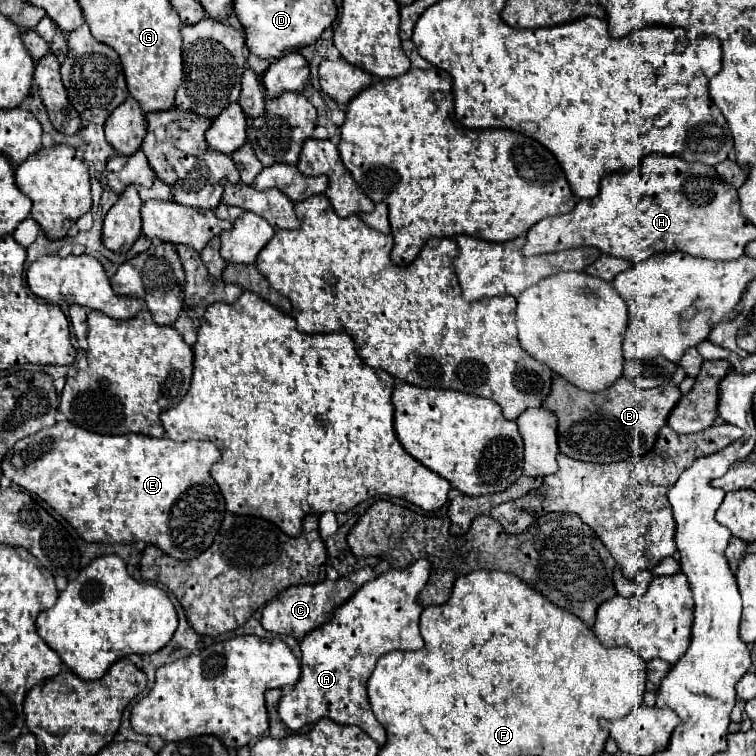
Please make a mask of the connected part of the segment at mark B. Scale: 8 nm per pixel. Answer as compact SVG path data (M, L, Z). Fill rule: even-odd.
M554 376L552 392L544 408L558 416L560 452L584 462L620 462L632 456L644 456L654 446L658 430L666 424L668 414L680 400L676 384L664 384L650 390L636 388L624 376L604 392L590 394L576 388L562 376Z

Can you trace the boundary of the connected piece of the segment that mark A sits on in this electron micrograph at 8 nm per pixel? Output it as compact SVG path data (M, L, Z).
M416 560L404 570L388 570L364 584L344 606L340 606L326 626L310 632L302 648L302 674L280 700L278 712L290 730L300 730L304 724L316 724L320 718L336 720L338 724L360 726L378 746L386 742L386 730L372 716L366 682L380 656L392 650L420 650L424 640L420 636L420 612L416 602L420 590L426 586L430 572L428 560Z

